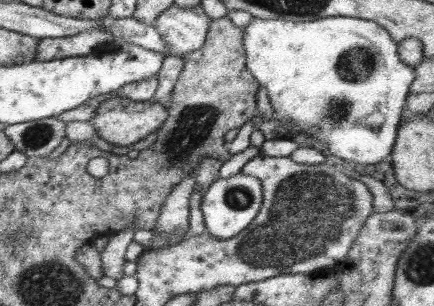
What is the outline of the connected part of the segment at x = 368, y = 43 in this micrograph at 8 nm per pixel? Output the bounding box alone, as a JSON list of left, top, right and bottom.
[243,16,414,165]

